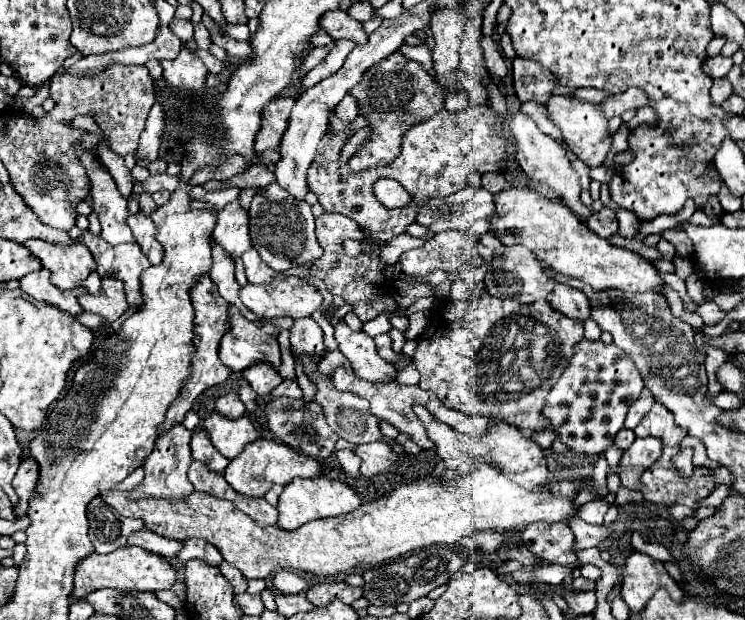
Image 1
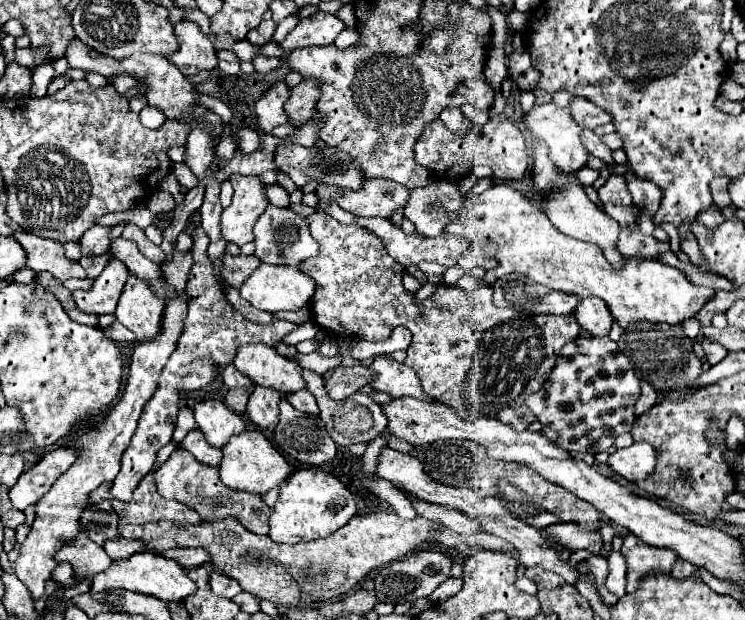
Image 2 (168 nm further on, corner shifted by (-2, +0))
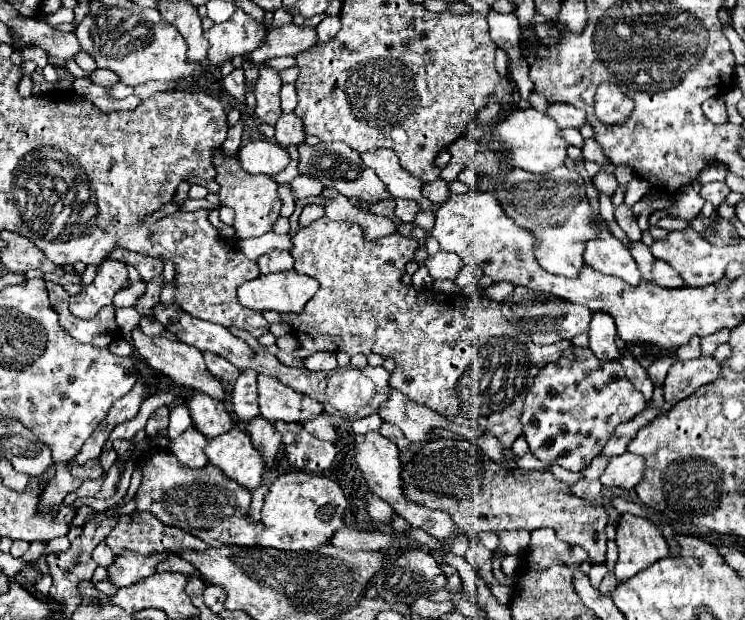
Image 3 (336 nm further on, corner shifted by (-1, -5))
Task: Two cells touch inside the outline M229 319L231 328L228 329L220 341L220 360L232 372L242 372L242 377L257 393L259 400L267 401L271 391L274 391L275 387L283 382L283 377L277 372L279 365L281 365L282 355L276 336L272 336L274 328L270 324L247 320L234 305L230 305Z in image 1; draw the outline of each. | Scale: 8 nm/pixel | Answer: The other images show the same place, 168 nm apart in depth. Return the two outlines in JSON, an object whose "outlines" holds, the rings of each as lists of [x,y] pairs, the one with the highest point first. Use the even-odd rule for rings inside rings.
{"outlines":[[[[230,305],[229,319],[231,328],[221,339],[219,349],[220,360],[226,365],[226,368],[231,369],[232,372],[243,372],[256,363],[267,363],[277,372],[279,365],[281,365],[282,355],[276,336],[272,336],[274,332],[272,325],[247,320],[234,305]]],[[[256,363],[242,372],[242,377],[247,380],[259,400],[267,401],[274,391],[283,382],[283,377],[267,363]]]]}

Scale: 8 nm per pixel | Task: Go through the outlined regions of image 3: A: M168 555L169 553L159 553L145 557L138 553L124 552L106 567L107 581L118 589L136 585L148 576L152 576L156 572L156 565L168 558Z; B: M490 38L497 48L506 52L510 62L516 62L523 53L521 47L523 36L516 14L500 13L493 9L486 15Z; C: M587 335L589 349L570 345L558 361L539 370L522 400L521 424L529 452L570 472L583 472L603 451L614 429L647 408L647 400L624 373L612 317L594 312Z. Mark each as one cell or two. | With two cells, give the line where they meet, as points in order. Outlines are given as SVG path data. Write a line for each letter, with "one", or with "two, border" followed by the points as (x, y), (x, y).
A: one
B: one
C: two, border (589, 348), (601, 360), (619, 360)

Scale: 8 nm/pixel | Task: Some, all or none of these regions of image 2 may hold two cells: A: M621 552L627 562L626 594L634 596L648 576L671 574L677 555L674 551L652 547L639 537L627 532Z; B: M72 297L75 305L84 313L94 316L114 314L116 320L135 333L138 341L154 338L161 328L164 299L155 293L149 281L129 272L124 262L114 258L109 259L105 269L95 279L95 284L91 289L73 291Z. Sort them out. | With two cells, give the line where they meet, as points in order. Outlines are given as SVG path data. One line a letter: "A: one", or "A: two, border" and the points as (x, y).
A: one
B: two, border (129, 272), (120, 293), (114, 314)

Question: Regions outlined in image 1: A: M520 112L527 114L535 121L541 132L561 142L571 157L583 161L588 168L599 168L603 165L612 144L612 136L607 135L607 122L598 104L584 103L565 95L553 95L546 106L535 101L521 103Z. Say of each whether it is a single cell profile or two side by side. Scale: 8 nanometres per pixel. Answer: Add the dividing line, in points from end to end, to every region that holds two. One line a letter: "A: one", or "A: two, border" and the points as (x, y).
A: two, border (546, 106), (546, 116), (560, 132), (559, 140)

